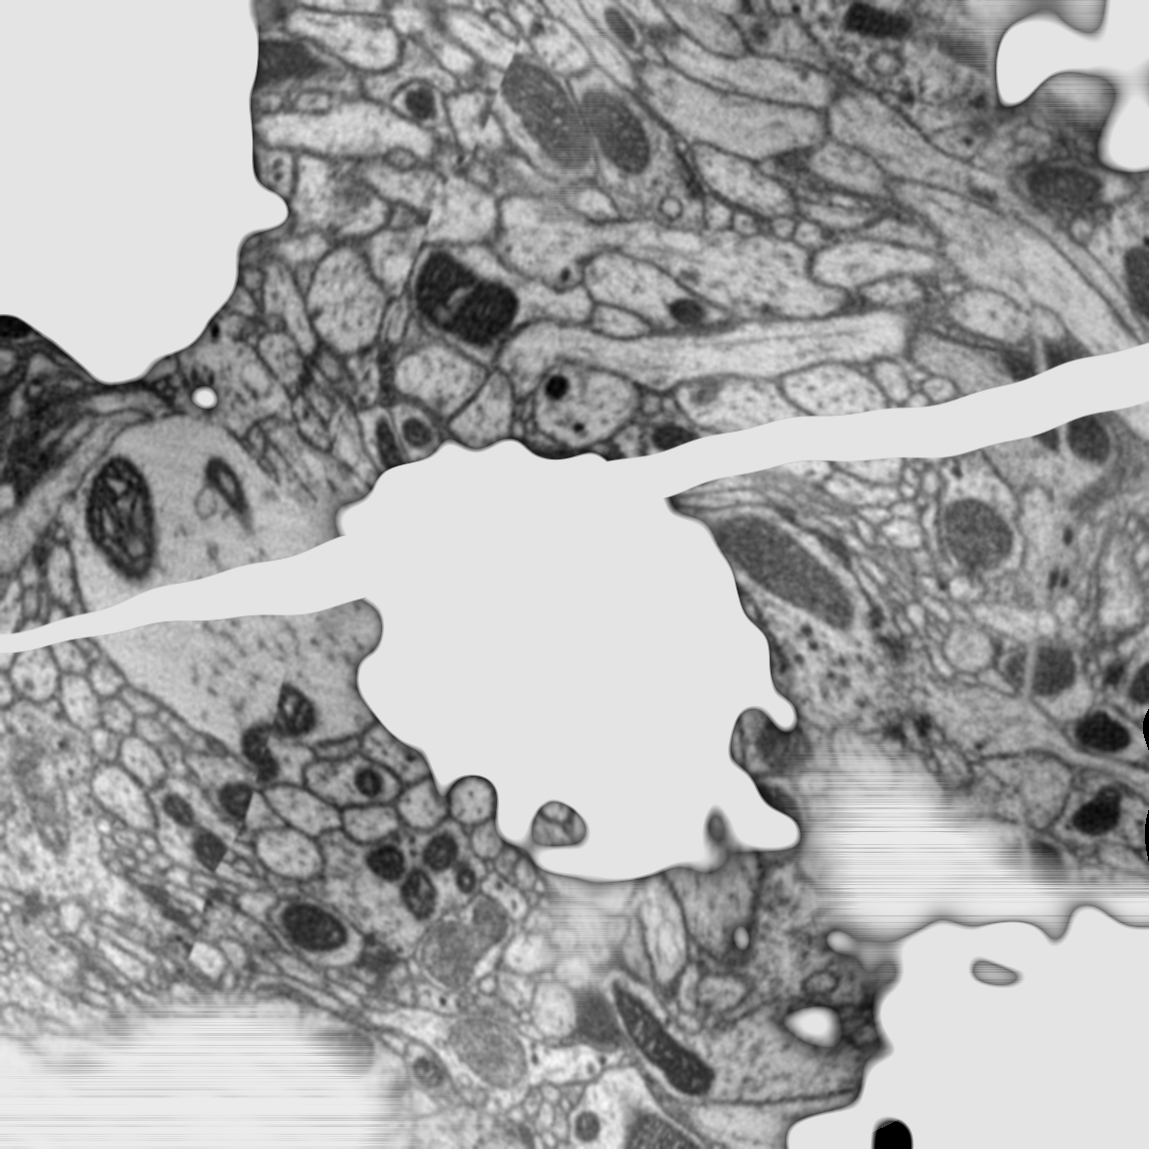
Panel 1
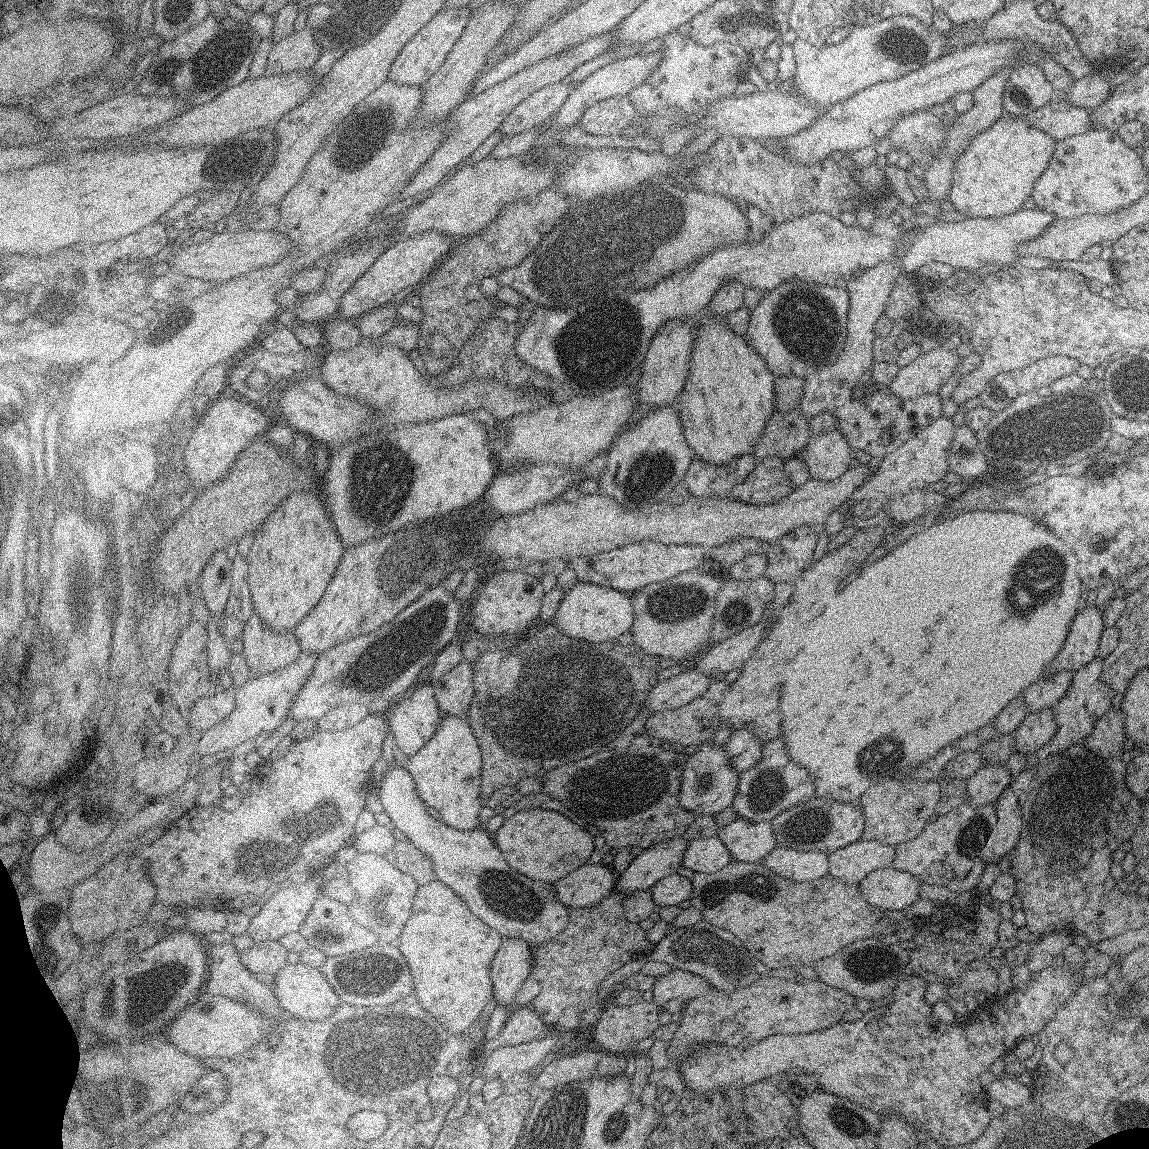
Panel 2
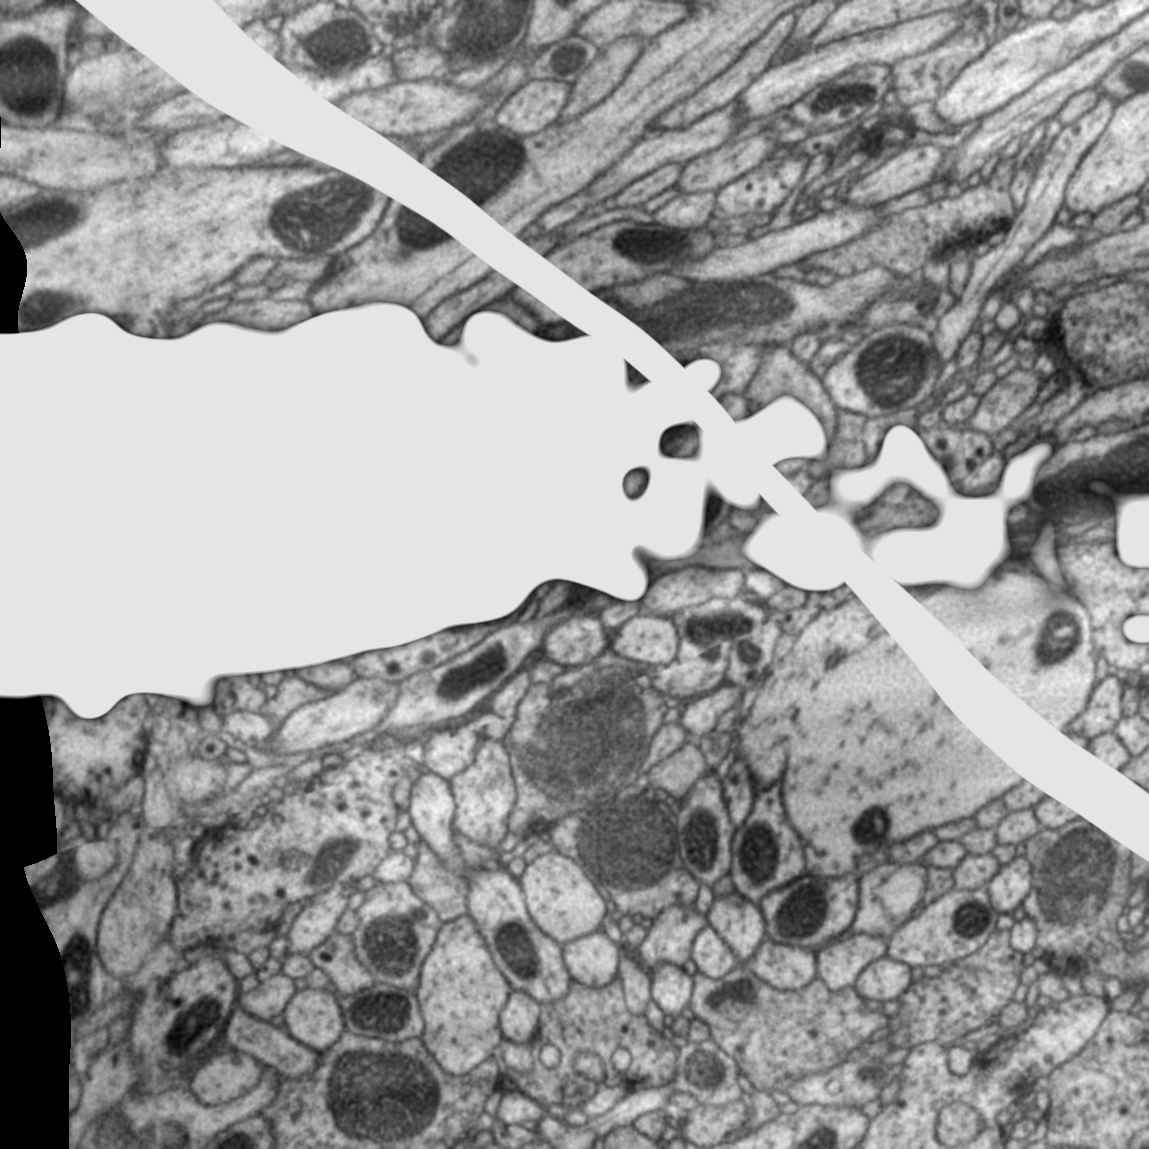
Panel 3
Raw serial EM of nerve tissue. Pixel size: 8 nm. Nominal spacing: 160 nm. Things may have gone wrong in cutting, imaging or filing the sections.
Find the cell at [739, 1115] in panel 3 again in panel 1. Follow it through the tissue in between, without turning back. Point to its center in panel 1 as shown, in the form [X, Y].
[525, 954]

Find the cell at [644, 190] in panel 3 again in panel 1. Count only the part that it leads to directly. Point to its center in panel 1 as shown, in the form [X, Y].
[613, 21]

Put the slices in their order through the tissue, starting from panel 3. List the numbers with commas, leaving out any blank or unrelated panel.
3, 2, 1

